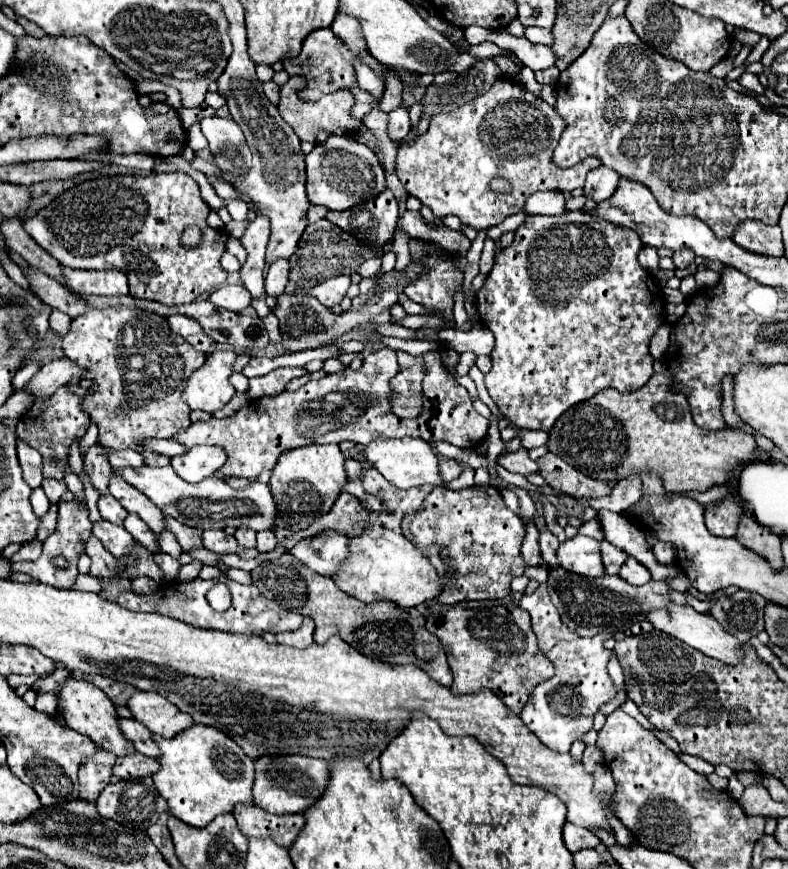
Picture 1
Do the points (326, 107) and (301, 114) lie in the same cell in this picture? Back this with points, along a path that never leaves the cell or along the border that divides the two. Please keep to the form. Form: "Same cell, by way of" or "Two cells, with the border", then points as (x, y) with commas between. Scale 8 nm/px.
Same cell, by way of (313, 114)

